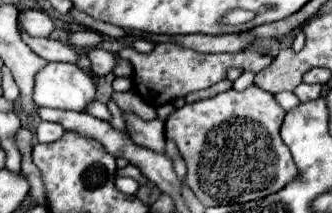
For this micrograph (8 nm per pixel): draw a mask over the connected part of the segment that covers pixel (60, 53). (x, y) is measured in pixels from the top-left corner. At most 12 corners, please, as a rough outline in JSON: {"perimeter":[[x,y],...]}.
{"perimeter":[[31,38],[29,48],[49,62],[77,64],[77,50],[51,38]]}

